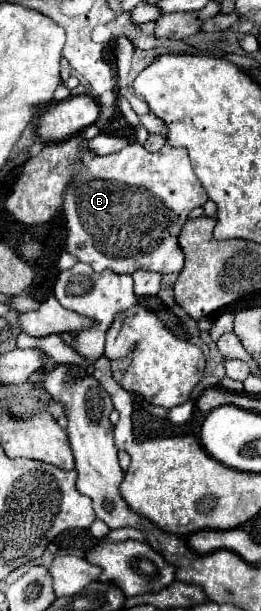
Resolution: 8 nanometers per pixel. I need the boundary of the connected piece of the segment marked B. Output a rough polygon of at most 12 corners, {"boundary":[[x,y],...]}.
{"boundary":[[184,147],[84,153],[64,251],[174,273],[208,195]]}

